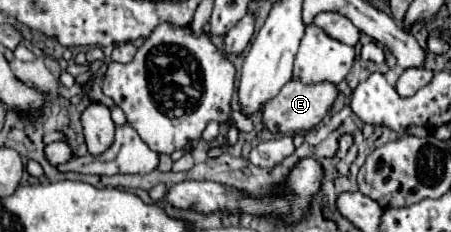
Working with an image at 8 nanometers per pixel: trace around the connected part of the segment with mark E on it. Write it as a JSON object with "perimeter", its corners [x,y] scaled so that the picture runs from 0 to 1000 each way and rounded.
{"perimeter":[[[645,345],[627,371],[627,388],[588,448],[583,466],[583,534],[601,560],[601,569],[667,569],[667,560],[690,560],[694,543],[703,543],[716,500],[725,491],[725,474],[734,466],[734,448],[747,422],[747,371],[729,362],[729,353],[712,353],[712,362],[667,362],[663,345]]]}

